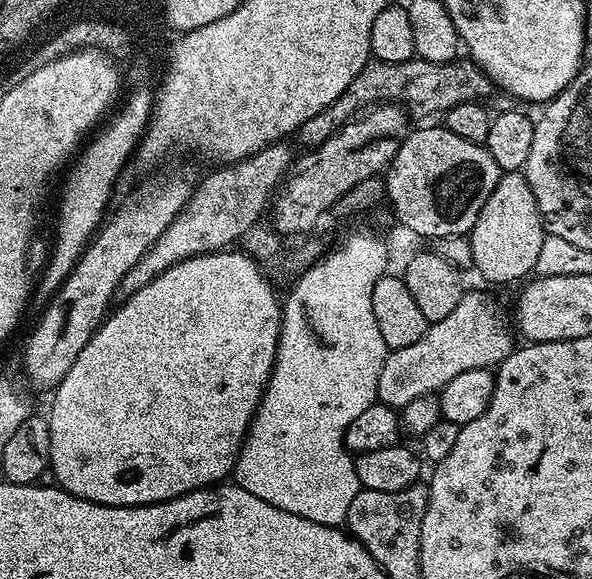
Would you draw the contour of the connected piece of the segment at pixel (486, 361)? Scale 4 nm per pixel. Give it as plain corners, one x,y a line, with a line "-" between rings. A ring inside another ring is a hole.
479,290
464,293
461,304
457,304
445,320
430,323
421,340
409,344
409,348
397,348
388,353
377,380
378,401
402,408
419,396
442,390
453,376
469,372
469,368
498,367
516,349
514,337
512,319
508,315
506,318
493,299
486,298

